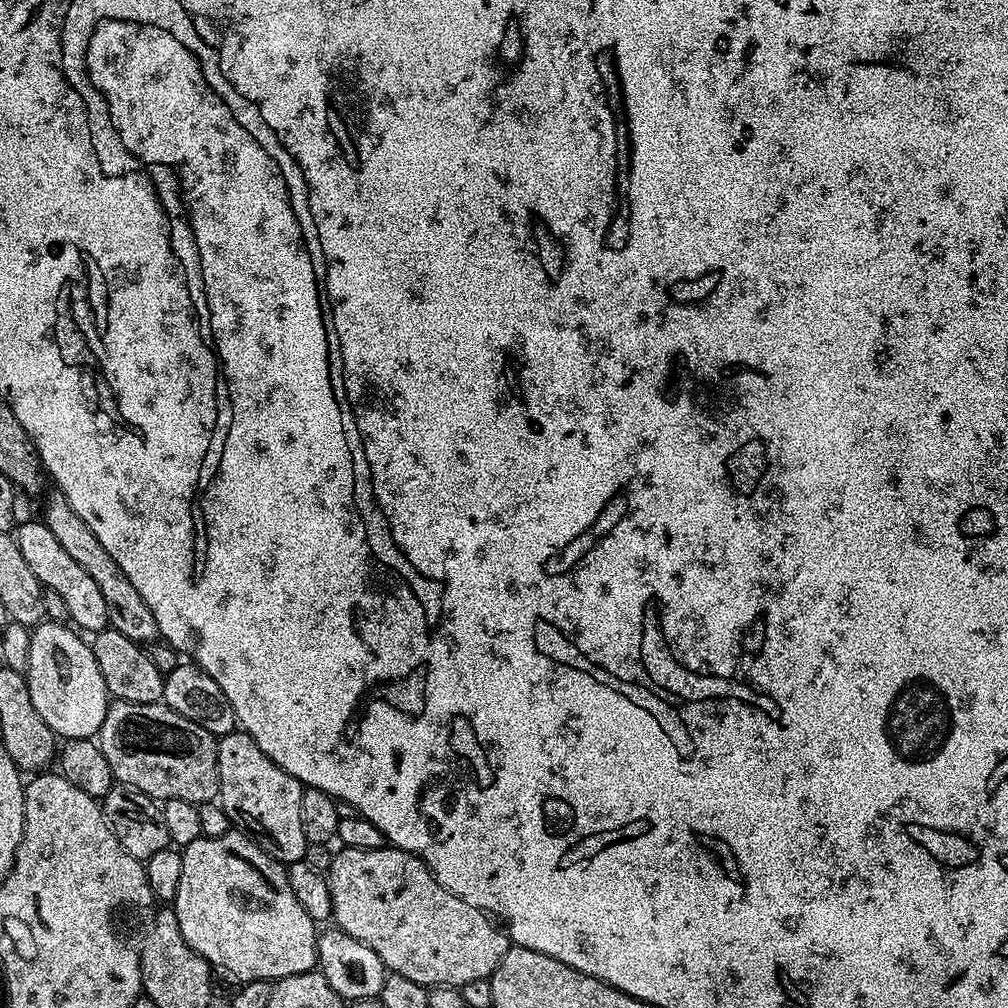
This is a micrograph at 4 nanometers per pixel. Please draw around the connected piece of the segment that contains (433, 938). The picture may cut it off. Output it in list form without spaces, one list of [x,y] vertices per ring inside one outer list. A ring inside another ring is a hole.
[[[385,846],[378,850],[354,850],[353,848],[341,847],[339,851],[333,855],[332,865],[326,874],[328,897],[332,900],[332,920],[335,927],[342,929],[346,934],[350,934],[350,938],[358,938],[362,942],[366,942],[366,946],[370,946],[370,950],[374,950],[374,954],[378,954],[378,958],[382,958],[384,967],[388,972],[397,972],[402,974],[402,978],[411,978],[414,982],[425,986],[449,984],[451,988],[459,988],[460,985],[466,982],[478,982],[491,977],[492,972],[498,966],[498,962],[502,962],[502,958],[507,954],[510,947],[507,931],[500,929],[499,932],[491,924],[493,921],[485,913],[479,912],[477,908],[470,906],[466,902],[462,902],[462,898],[450,894],[450,890],[446,890],[436,881],[432,871],[418,857],[391,846]]]

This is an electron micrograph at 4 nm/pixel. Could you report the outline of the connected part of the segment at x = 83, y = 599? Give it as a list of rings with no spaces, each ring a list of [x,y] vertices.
[[[39,519],[28,520],[22,524],[14,532],[18,550],[22,550],[26,563],[30,565],[30,570],[34,570],[34,574],[38,574],[40,583],[45,588],[55,590],[62,597],[62,602],[66,602],[66,610],[70,610],[71,623],[88,634],[95,634],[109,627],[106,601],[98,591],[94,578],[90,578],[90,574],[86,574],[86,570],[82,570],[82,566],[78,566],[78,562],[74,562],[74,558],[70,558],[66,550],[62,550],[58,538],[54,538],[54,534],[50,534],[50,530]]]

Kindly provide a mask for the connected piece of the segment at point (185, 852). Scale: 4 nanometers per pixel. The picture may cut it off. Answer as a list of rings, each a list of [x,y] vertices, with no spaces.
[[[239,830],[227,832],[218,838],[199,836],[194,842],[183,845],[180,857],[182,858],[182,879],[178,882],[178,894],[174,901],[174,911],[178,918],[178,930],[182,930],[182,938],[186,938],[189,946],[213,969],[219,970],[219,968],[221,968],[222,971],[229,972],[229,974],[236,979],[236,982],[247,982],[250,980],[270,980],[275,982],[286,978],[290,974],[310,972],[317,967],[317,921],[312,920],[310,914],[306,914],[306,910],[302,910],[302,902],[298,902],[298,898],[294,898],[294,890],[290,890],[287,867],[281,864],[280,861],[270,858],[270,854],[263,852],[260,847],[252,841],[251,836]]]

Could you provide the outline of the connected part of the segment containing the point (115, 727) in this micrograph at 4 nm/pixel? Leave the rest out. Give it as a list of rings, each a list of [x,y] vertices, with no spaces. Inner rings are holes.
[[[113,699],[100,727],[98,743],[106,762],[110,762],[113,781],[142,790],[151,800],[182,798],[182,802],[199,806],[219,797],[217,736],[198,722],[182,718],[163,702],[135,704]]]

